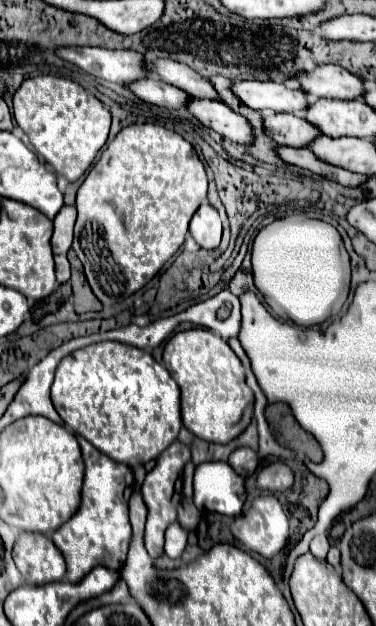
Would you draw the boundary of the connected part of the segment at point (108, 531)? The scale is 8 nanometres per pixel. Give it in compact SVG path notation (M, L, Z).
M77 436L77 442L81 446L85 462L81 504L79 510L51 536L67 562L65 580L71 584L81 582L95 566L119 570L127 558L127 550L133 538L129 512L127 512L133 472L125 464L119 464L109 456L105 456L103 452L99 452L83 436Z

